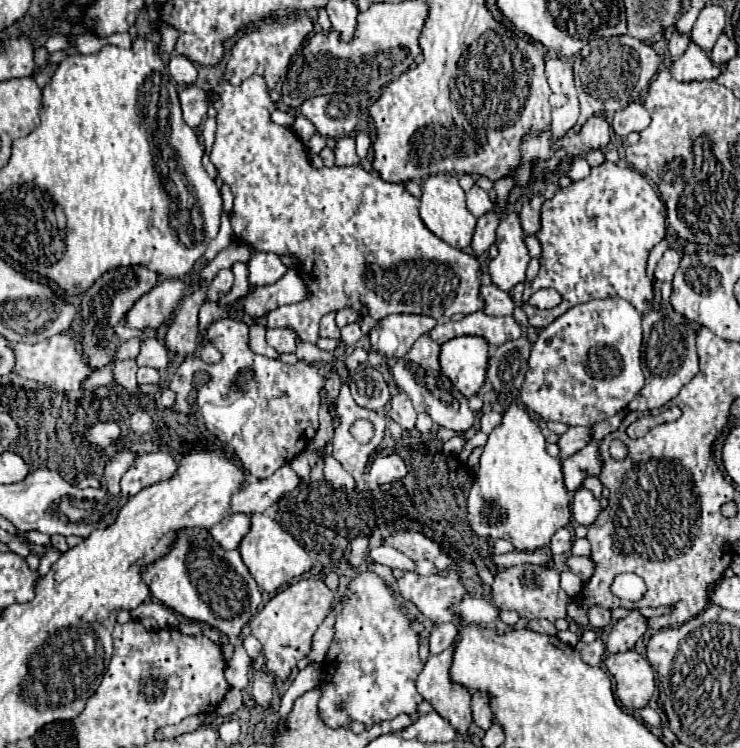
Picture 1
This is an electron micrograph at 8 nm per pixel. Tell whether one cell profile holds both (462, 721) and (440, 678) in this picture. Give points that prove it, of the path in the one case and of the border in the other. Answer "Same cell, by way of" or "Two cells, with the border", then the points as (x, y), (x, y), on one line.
Same cell, by way of (455, 718)

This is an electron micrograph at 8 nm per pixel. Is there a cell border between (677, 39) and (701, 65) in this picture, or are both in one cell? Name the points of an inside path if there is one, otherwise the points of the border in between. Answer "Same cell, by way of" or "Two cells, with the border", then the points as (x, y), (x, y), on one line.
Two cells, with the border (670, 64), (674, 64), (684, 55), (686, 47), (692, 41)

